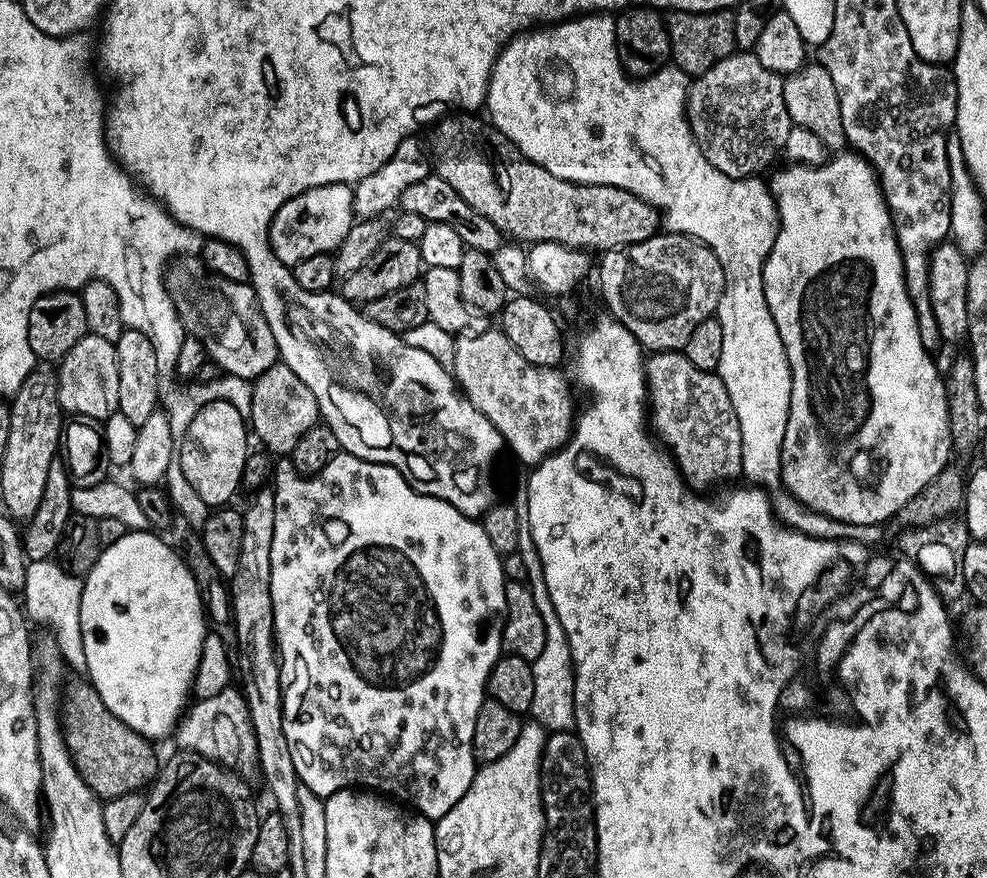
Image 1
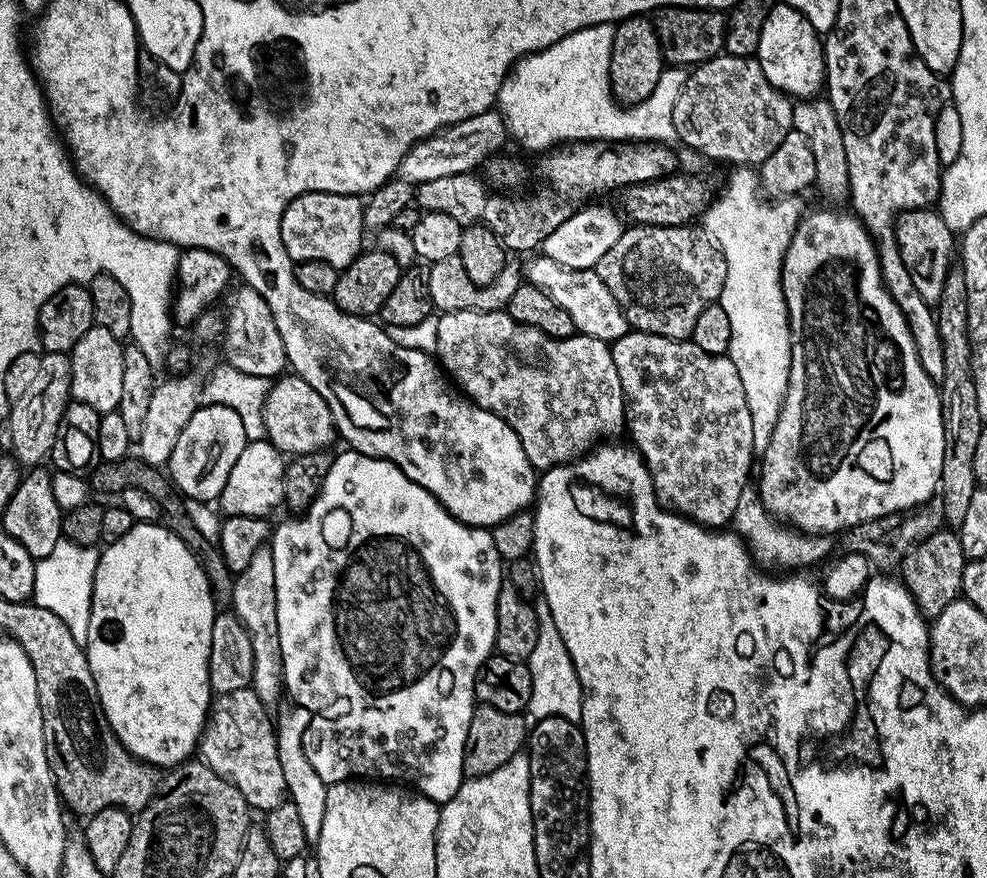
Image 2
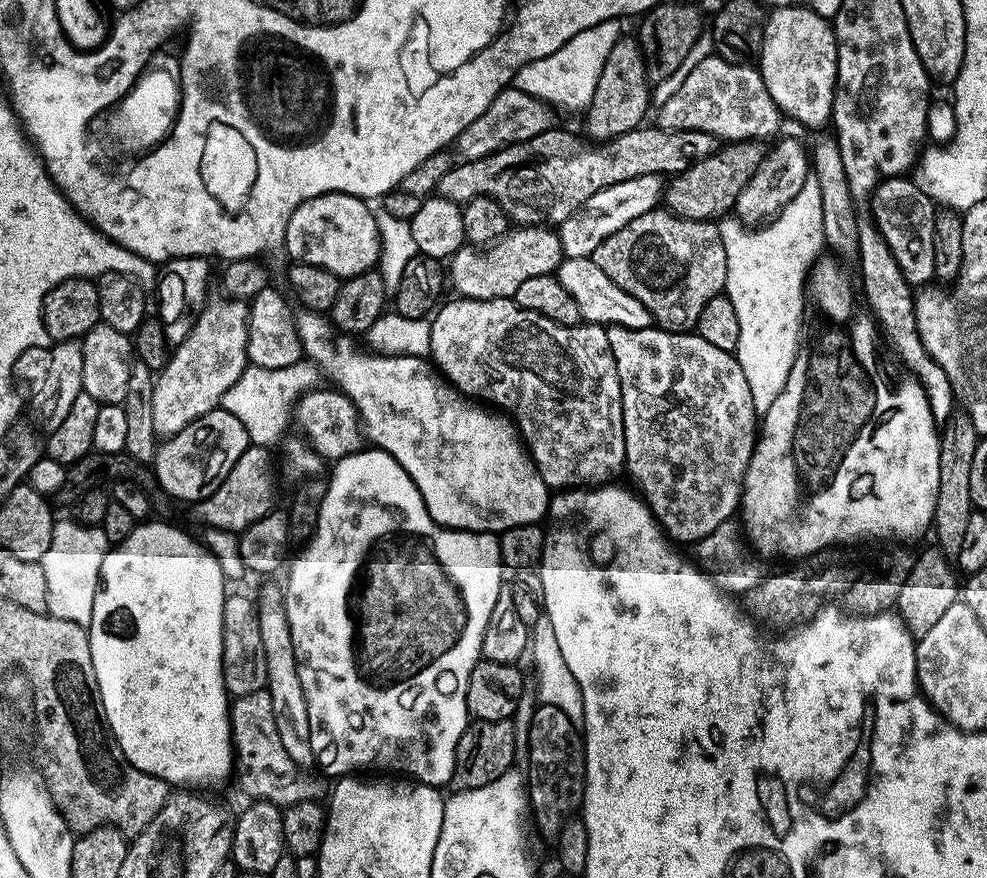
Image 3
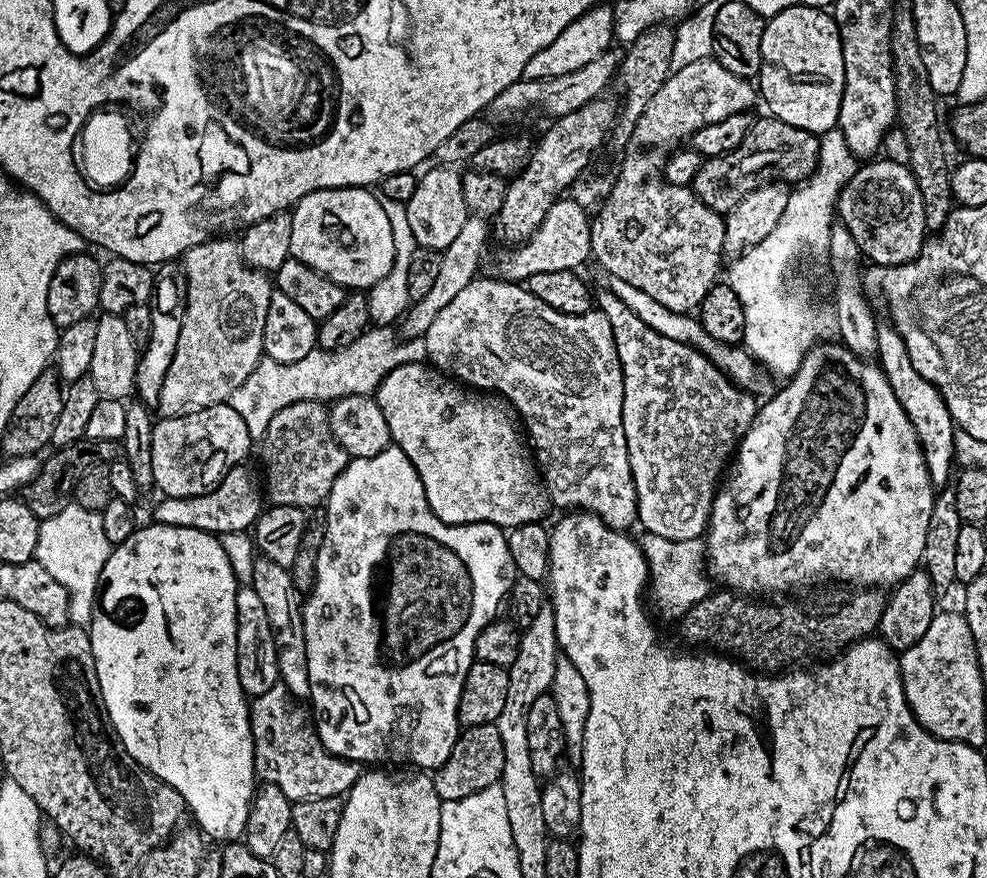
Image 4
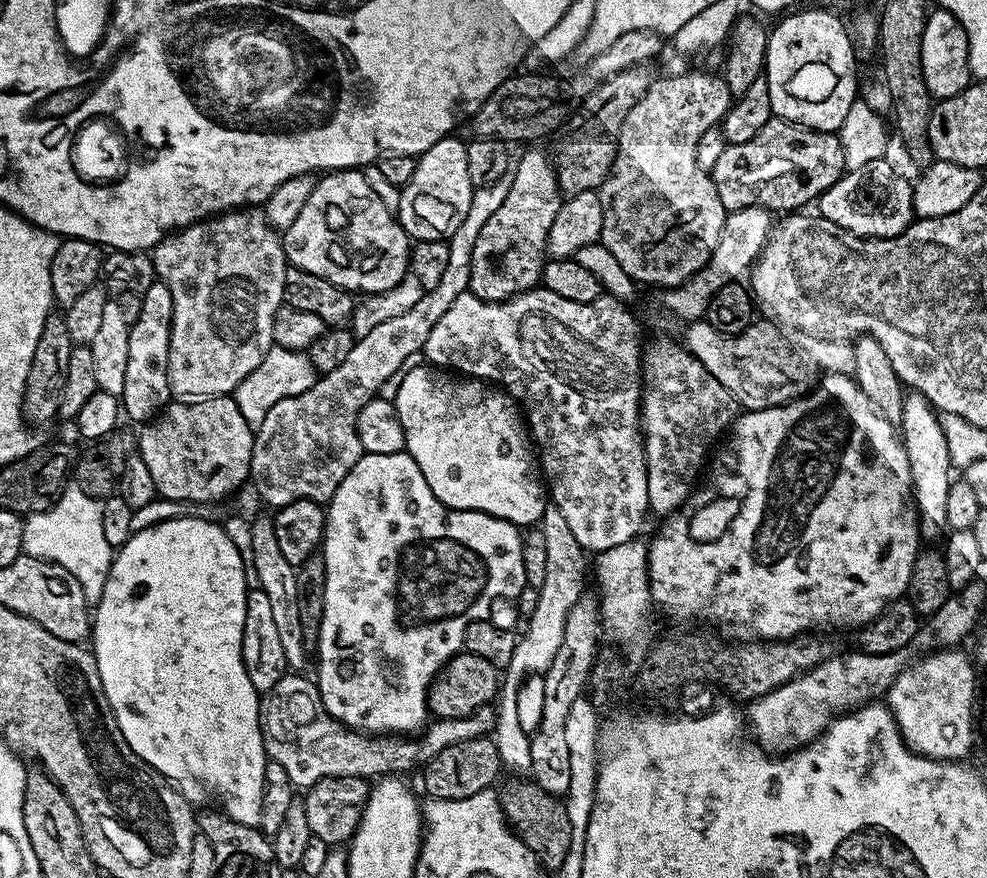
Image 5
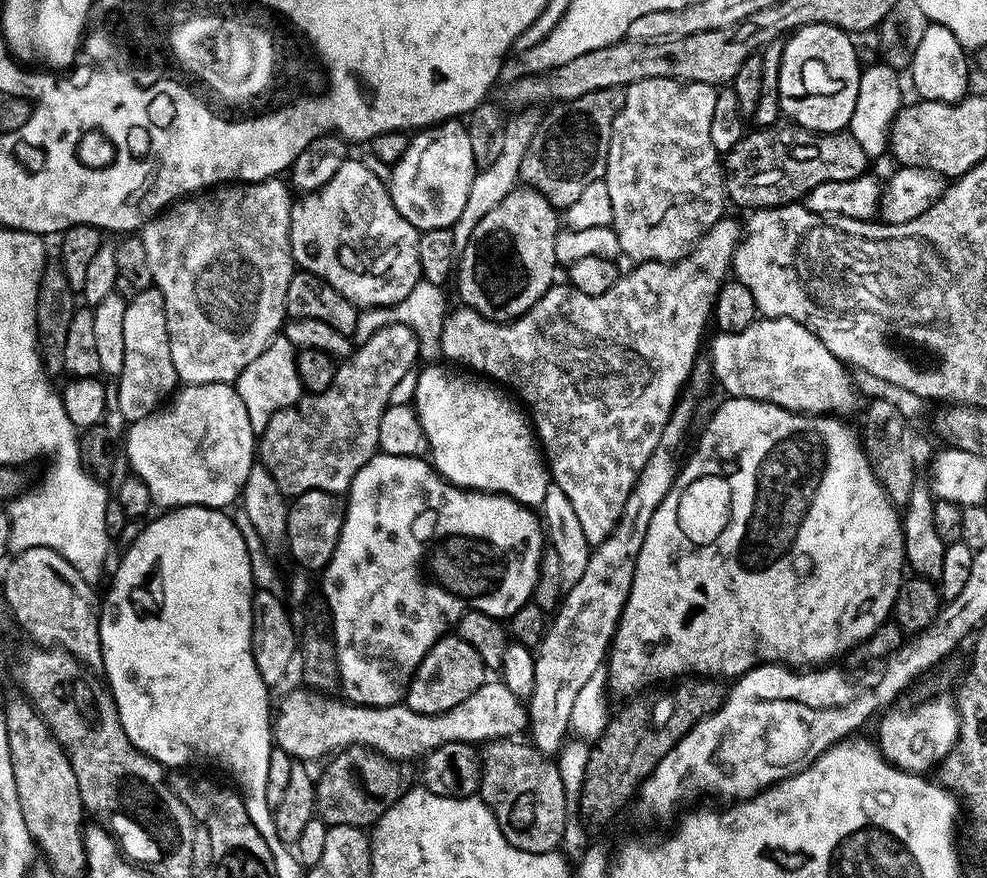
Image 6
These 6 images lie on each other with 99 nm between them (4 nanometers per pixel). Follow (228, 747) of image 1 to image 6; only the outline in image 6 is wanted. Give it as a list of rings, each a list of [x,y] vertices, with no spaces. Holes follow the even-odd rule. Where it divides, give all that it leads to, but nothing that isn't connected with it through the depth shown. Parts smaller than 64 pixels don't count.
[[[485,682],[470,694],[470,698],[437,716],[410,710],[404,702],[385,708],[368,708],[365,704],[350,704],[340,698],[331,700],[331,695],[307,686],[299,687],[286,693],[280,705],[275,705],[272,722],[275,747],[286,750],[296,762],[323,761],[344,748],[357,746],[381,752],[390,760],[405,762],[415,756],[423,758],[446,742],[464,740],[467,744],[476,744],[503,740],[515,737],[529,727],[525,701],[515,696],[503,682]]]

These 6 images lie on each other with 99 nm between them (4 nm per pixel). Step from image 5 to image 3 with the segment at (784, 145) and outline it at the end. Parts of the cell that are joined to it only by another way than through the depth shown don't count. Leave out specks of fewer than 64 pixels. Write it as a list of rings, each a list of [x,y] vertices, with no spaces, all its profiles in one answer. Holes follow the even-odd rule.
[[[756,140],[728,142],[717,147],[710,158],[702,158],[685,172],[678,172],[667,181],[662,204],[667,211],[679,216],[681,220],[719,221],[727,217],[736,207],[736,199],[741,190],[754,178],[758,166],[763,162],[766,148]]]

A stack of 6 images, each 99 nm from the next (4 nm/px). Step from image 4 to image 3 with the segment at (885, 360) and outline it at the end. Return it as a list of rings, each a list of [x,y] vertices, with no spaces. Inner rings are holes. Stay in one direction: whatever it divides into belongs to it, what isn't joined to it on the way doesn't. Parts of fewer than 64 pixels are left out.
[[[868,210],[857,211],[858,218],[858,261],[860,260],[860,284],[864,287],[864,300],[873,312],[879,331],[888,339],[888,344],[900,355],[899,363],[922,385],[928,395],[928,405],[937,422],[949,420],[954,411],[952,383],[946,378],[946,370],[926,354],[926,346],[922,346],[922,338],[918,338],[918,322],[916,321],[916,301],[913,285],[902,274],[894,254],[882,238],[882,234],[872,221],[872,213]]]

